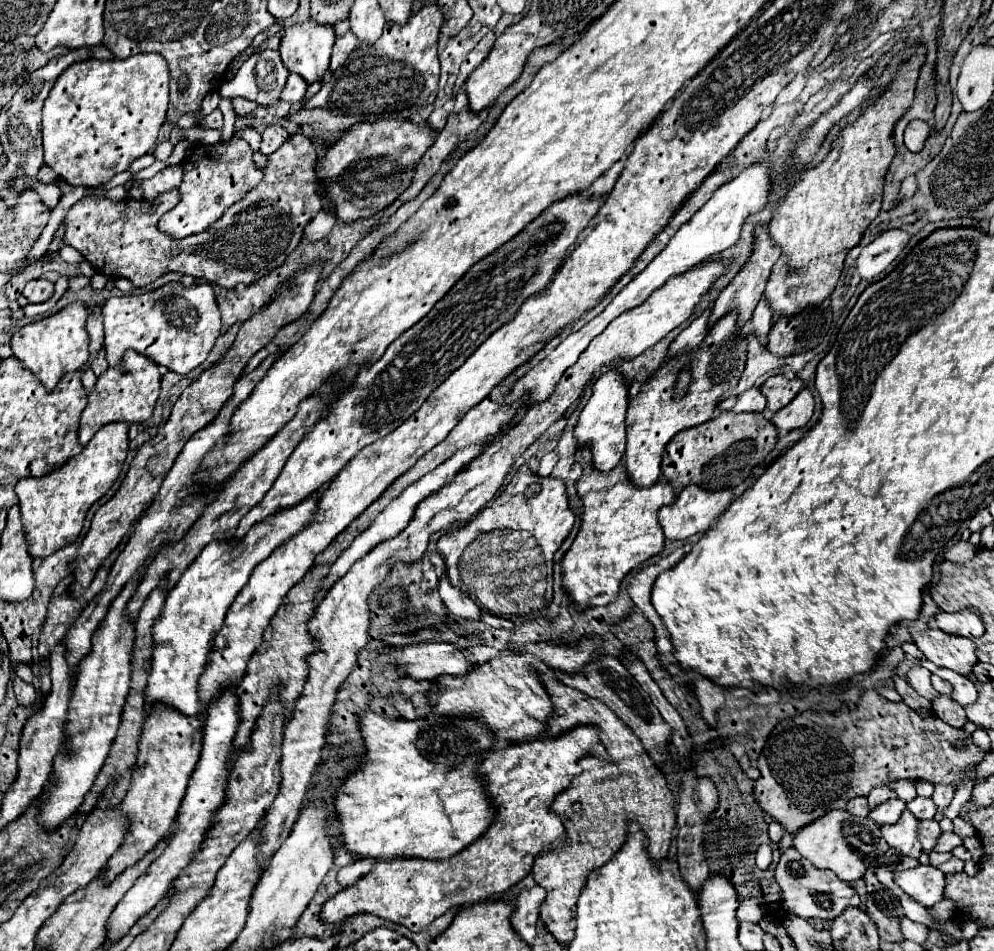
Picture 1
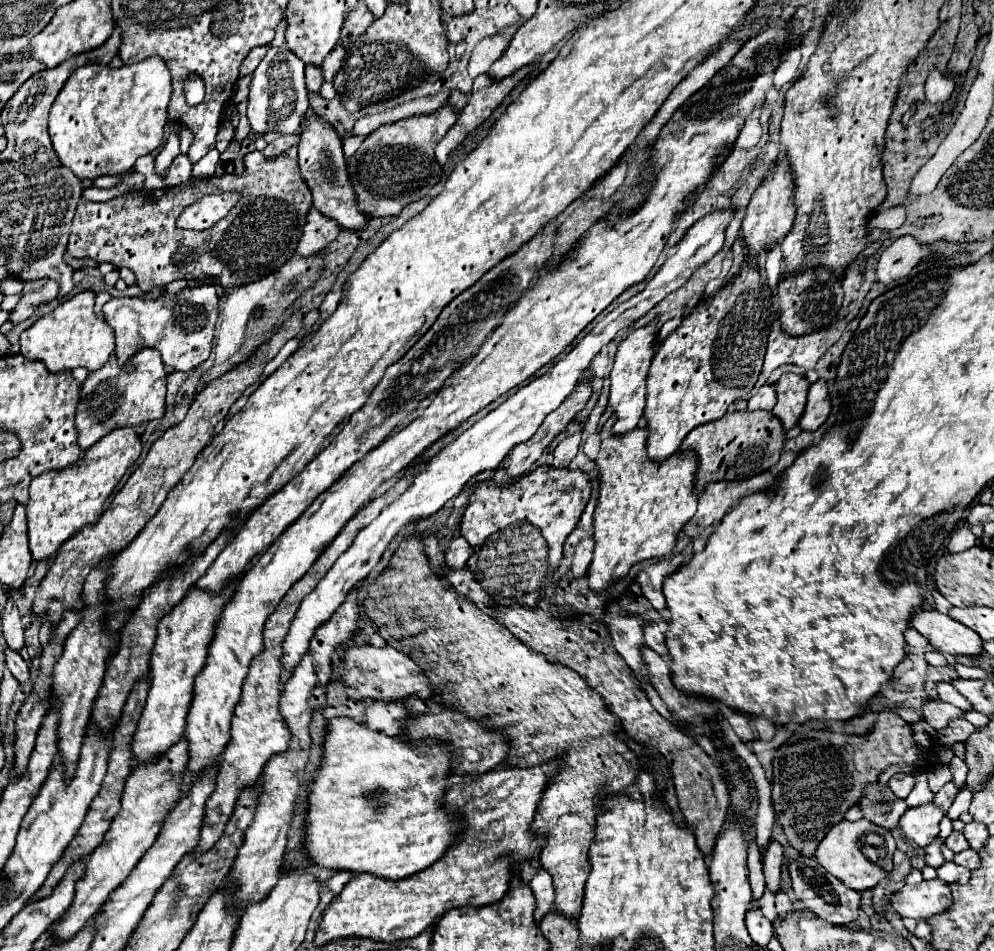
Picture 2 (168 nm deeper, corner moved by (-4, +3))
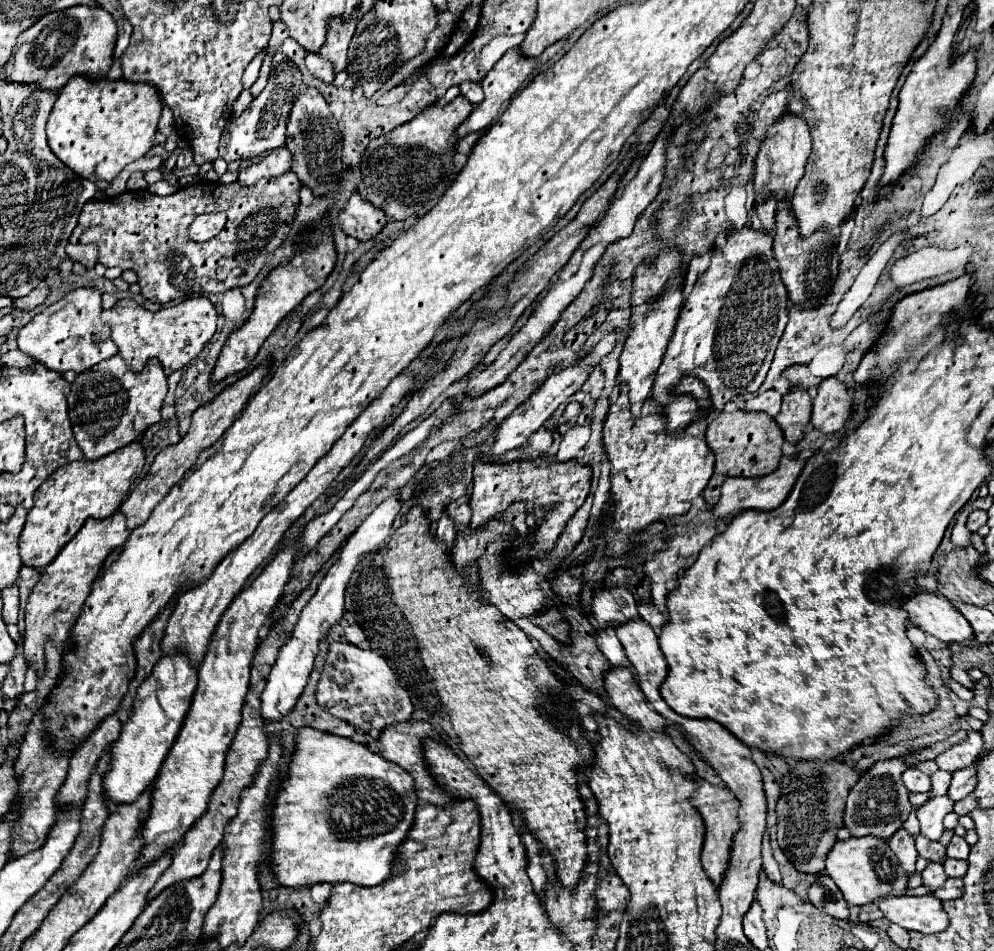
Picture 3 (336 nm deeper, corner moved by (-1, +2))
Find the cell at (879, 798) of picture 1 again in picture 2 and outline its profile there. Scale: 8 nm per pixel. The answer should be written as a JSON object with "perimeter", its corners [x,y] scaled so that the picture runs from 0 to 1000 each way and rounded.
{"perimeter":[[[904,813],[904,815],[898,815],[894,819],[894,830],[900,834],[900,838],[904,840],[912,840],[914,832],[919,830],[919,815],[912,815],[912,813]]]}

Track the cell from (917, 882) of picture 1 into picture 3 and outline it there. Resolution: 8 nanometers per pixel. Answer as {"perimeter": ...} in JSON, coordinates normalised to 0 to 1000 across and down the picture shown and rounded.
{"perimeter":[[[891,942],[883,946],[883,955],[889,963],[911,976],[928,982],[942,982],[954,974],[954,961],[948,955],[948,948],[938,942]]]}

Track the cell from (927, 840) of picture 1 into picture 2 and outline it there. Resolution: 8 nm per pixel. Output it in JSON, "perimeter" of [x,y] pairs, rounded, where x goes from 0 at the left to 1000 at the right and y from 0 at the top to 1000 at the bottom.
{"perimeter":[[[941,880],[941,884],[937,884],[937,886],[931,891],[931,905],[933,905],[933,910],[945,912],[945,910],[951,907],[949,897],[947,897],[947,891],[949,891],[949,882],[947,882],[947,880]]]}

